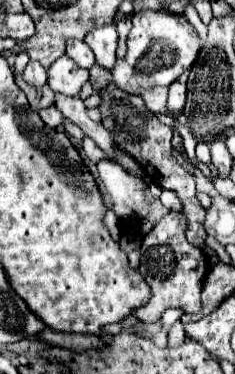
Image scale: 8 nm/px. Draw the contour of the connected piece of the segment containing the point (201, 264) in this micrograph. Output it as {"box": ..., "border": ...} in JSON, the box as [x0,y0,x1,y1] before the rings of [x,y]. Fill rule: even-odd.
{"box":[132,213,208,323],"border":[[[168,213],[164,215],[152,231],[144,237],[140,247],[140,275],[150,285],[152,297],[146,305],[132,311],[132,315],[142,323],[156,323],[164,309],[182,309],[184,313],[198,313],[202,309],[202,287],[208,275],[208,259],[204,251],[186,239],[186,215],[184,213]]]}

